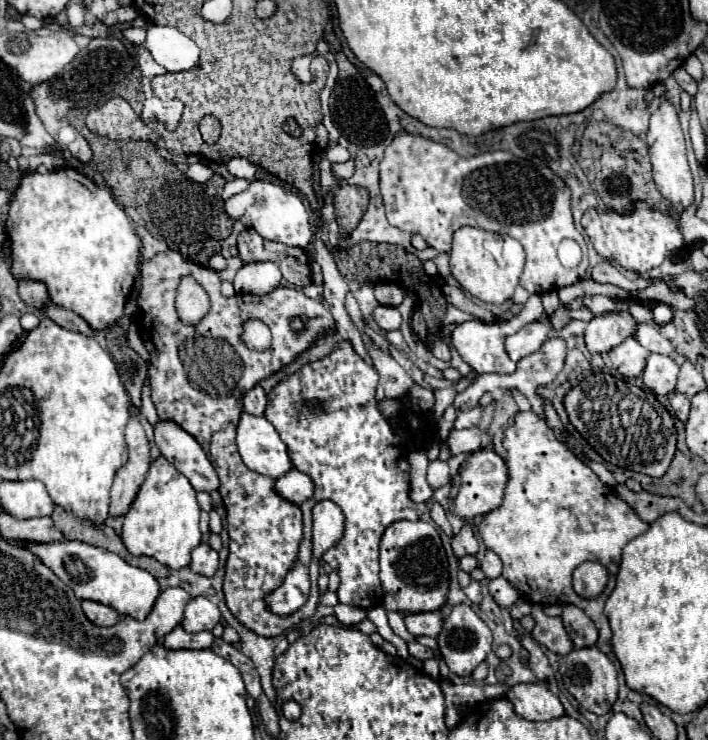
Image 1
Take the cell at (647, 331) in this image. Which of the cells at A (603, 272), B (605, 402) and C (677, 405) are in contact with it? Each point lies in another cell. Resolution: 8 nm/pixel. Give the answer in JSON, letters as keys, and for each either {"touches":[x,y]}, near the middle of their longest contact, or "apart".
{"A":"apart","B":"apart","C":"apart"}

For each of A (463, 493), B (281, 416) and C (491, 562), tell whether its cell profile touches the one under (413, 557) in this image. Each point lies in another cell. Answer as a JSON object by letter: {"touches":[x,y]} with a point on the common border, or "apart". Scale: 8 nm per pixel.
{"A":"apart","B":{"touches":[379,553]},"C":"apart"}

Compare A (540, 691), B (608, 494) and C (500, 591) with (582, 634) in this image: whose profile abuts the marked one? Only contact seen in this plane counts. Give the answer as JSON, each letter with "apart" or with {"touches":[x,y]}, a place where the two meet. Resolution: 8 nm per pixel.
{"A":"apart","B":{"touches":[588,616]},"C":"apart"}

